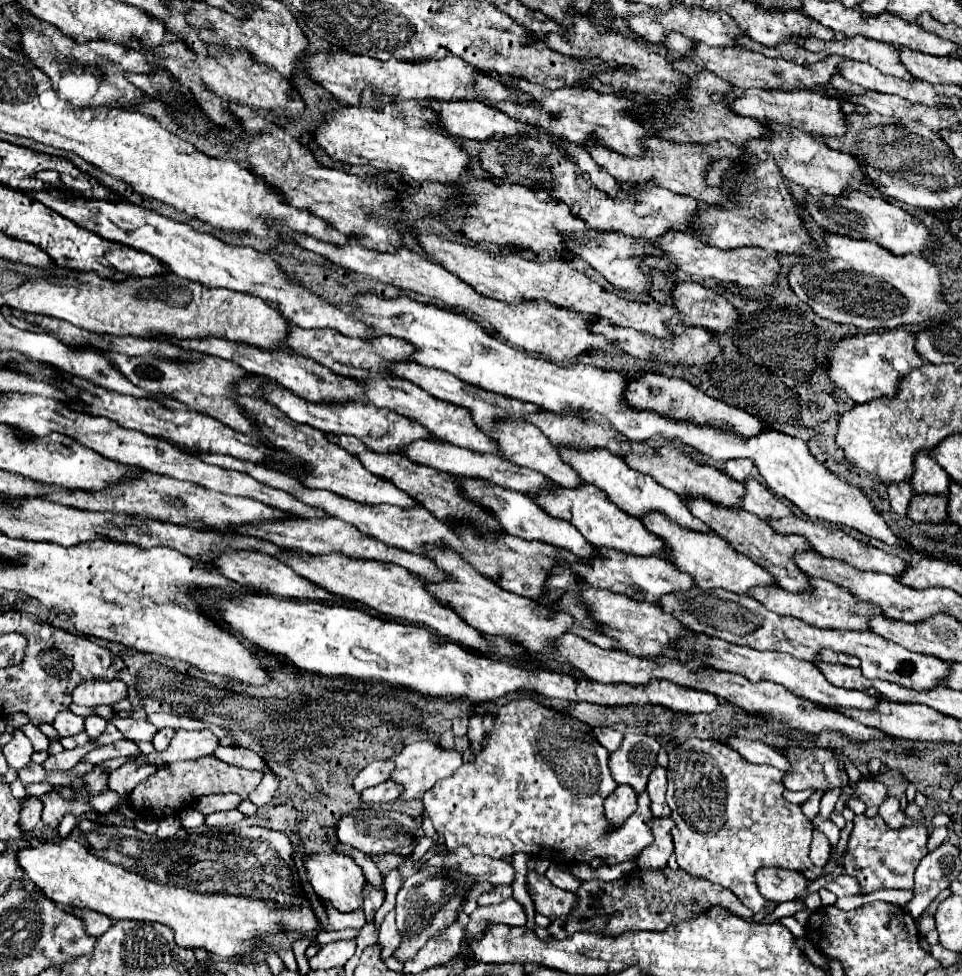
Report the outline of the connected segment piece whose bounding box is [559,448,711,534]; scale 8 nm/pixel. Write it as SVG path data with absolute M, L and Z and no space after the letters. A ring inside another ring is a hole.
M559 448L561 458L565 458L565 462L569 462L587 484L597 486L599 490L603 490L605 494L609 494L611 502L617 502L617 506L621 506L625 512L633 514L635 518L643 518L651 512L661 512L665 514L669 520L677 522L681 528L687 530L695 530L695 532L703 532L709 534L711 528L701 522L699 518L695 518L687 506L687 502L683 498L679 498L677 494L673 494L673 490L659 486L657 480L653 480L653 476L649 474L641 474L639 470L629 468L623 458L607 452L607 450L593 450L593 452L581 452L581 450L573 450L573 448Z

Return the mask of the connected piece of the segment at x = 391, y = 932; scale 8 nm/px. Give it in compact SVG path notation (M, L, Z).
M391 910L379 930L379 942L381 942L381 960L389 958L397 946L397 928L395 928L395 912Z

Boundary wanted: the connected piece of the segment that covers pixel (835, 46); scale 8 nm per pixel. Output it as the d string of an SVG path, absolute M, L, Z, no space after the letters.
M805 38L797 40L799 46L811 50L811 52L827 52L827 54L837 54L847 60L855 62L867 62L881 70L883 74L891 74L897 78L905 78L909 82L917 80L909 70L903 66L899 58L899 48L883 44L883 42L873 42L869 38L843 38L843 40L833 40L833 42L823 42L815 38Z

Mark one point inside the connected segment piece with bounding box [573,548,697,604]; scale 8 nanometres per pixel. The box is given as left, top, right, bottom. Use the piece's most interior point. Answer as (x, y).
(644, 579)

